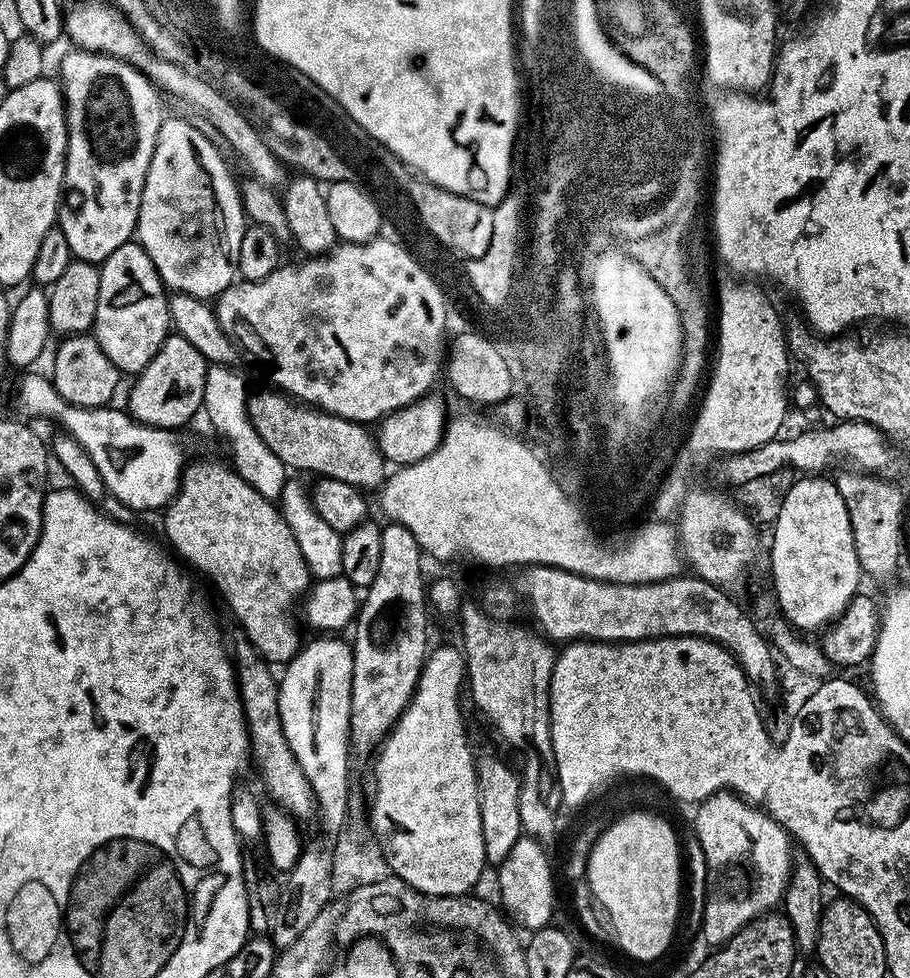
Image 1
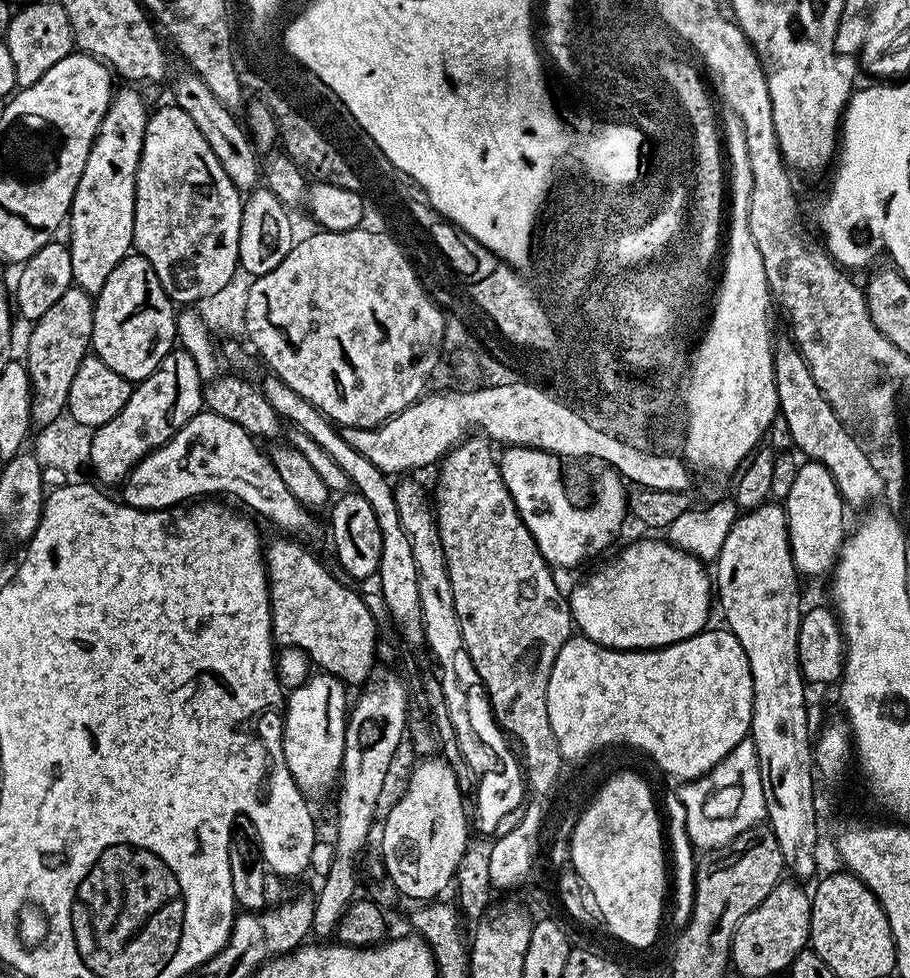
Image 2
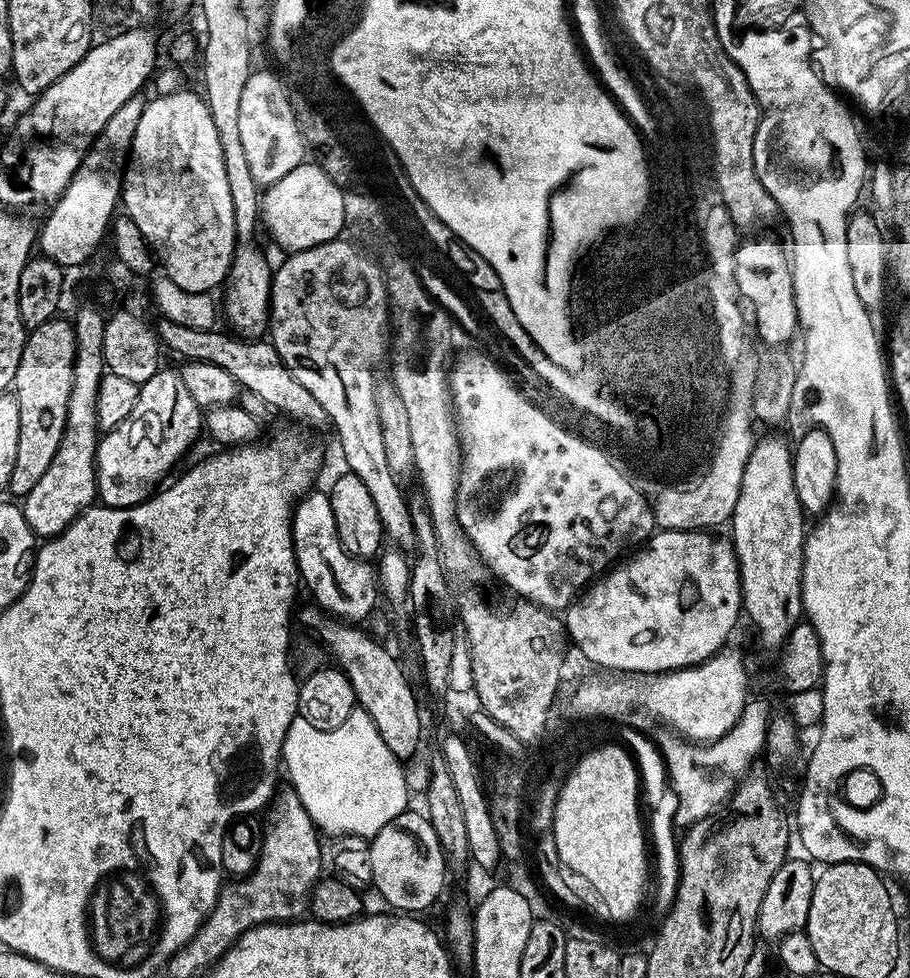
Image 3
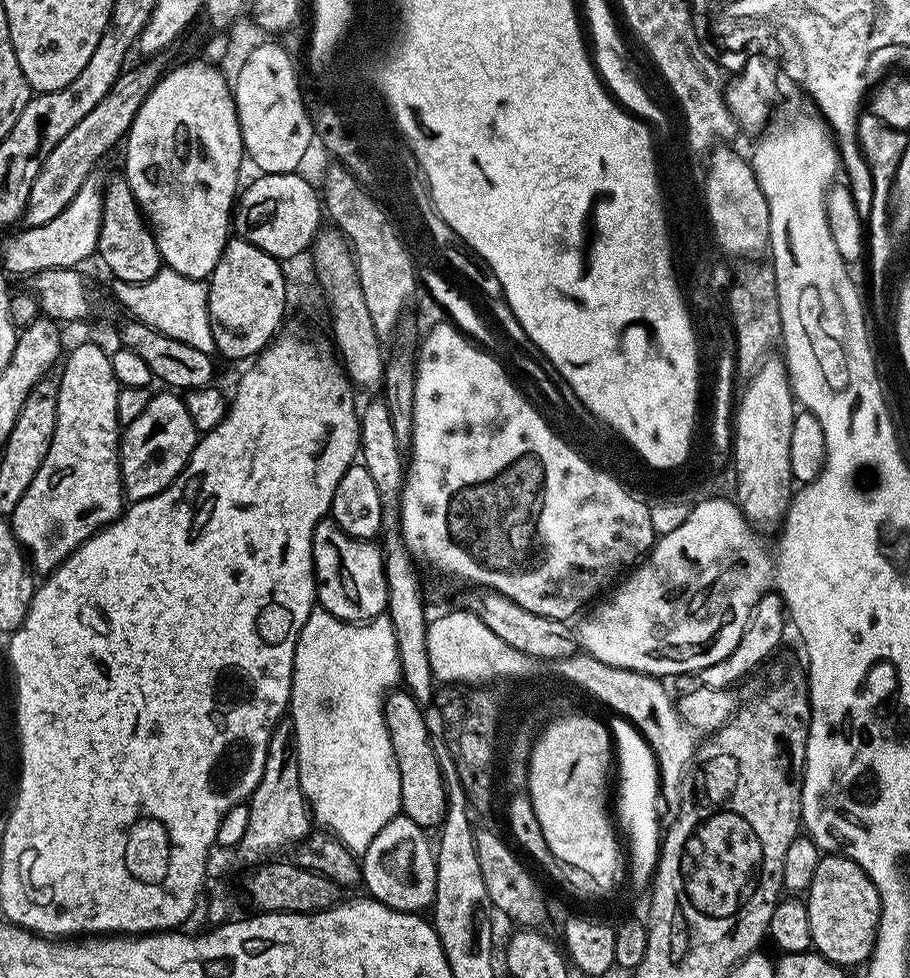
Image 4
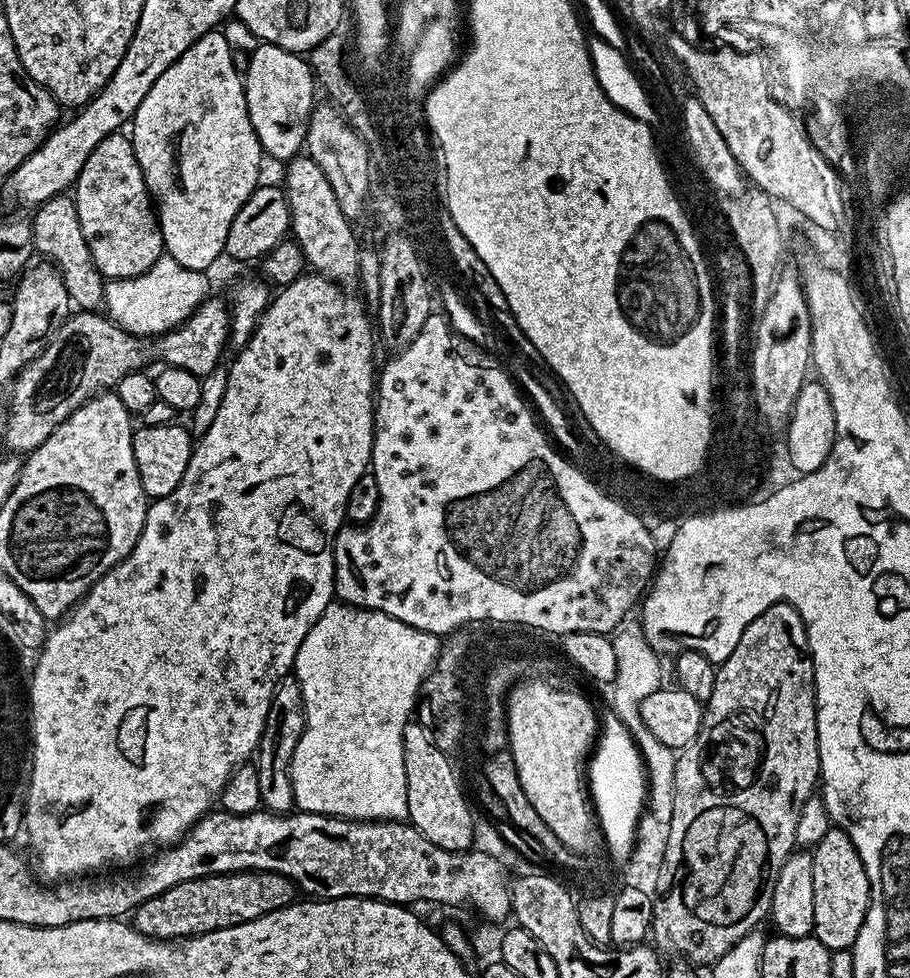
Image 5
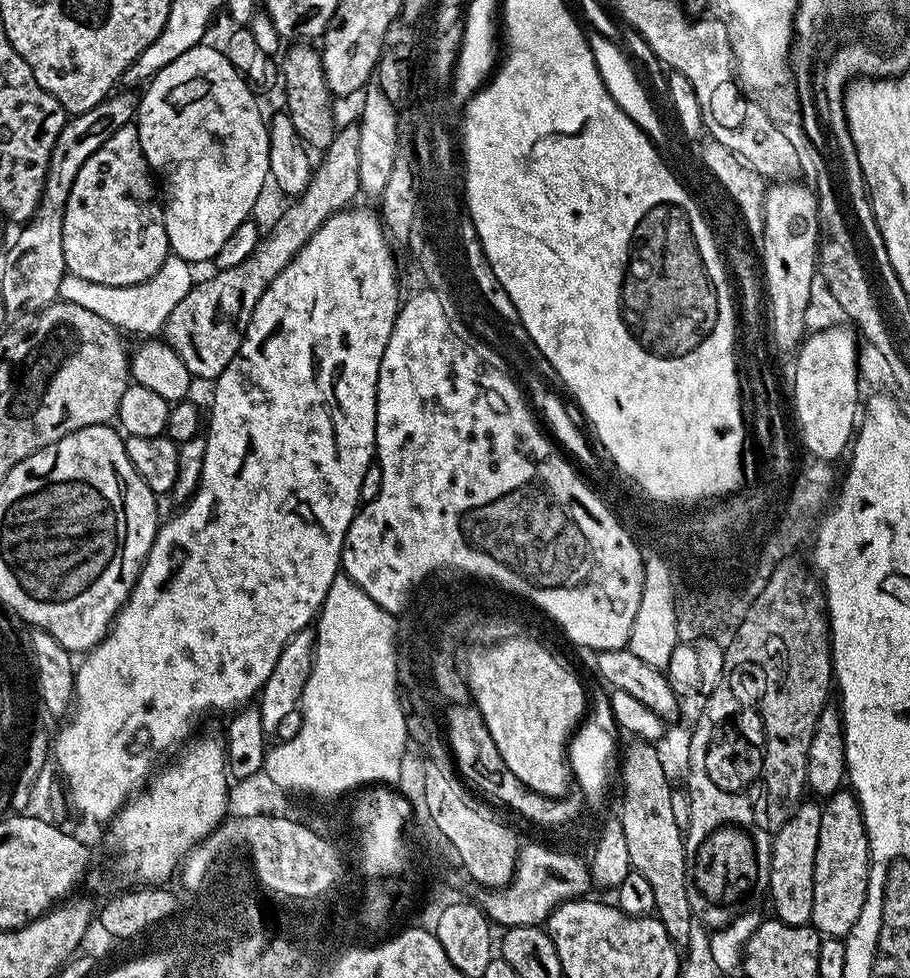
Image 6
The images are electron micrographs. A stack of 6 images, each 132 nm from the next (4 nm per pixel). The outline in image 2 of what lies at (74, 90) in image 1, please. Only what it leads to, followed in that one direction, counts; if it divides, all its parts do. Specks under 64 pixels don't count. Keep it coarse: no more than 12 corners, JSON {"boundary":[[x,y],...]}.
{"boundary":[[115,93],[66,221],[72,283],[106,286],[133,247],[150,108]]}

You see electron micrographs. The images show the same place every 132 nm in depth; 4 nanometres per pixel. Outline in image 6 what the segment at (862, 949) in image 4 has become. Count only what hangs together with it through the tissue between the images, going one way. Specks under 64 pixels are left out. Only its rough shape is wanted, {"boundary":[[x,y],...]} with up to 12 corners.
{"boundary":[[851,790],[820,809],[811,927],[847,937],[868,893]]}

